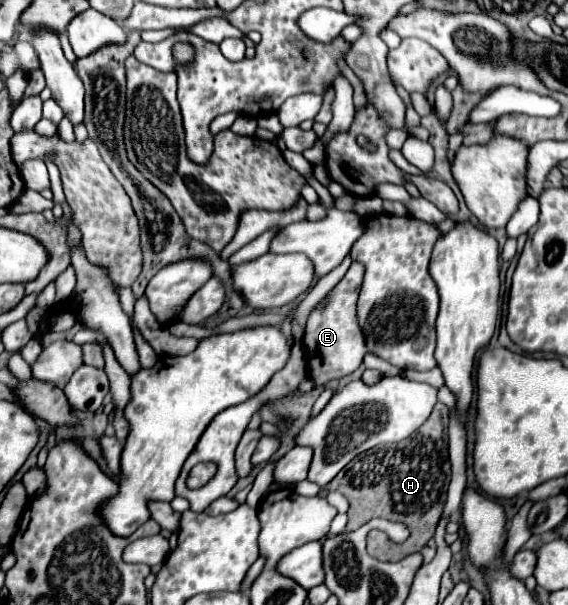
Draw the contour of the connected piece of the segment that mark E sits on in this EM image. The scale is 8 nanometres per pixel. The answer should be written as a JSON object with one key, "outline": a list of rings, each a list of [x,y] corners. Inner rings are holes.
{"outline":[[[352,262],[346,276],[328,294],[326,306],[320,308],[318,304],[306,322],[304,346],[308,348],[308,370],[314,376],[316,384],[326,384],[334,378],[352,374],[362,364],[362,358],[366,354],[366,338],[356,318],[356,304],[358,304],[358,290],[362,286],[362,274],[364,274],[364,266],[360,262]]]}

